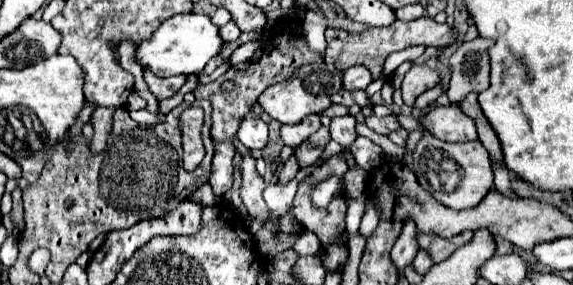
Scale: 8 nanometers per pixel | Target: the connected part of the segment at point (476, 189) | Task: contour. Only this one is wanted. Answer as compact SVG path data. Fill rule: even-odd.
M424 134L422 140L418 142L414 154L412 154L412 160L414 160L414 172L416 172L416 180L418 180L418 184L420 184L426 192L430 192L430 194L440 202L440 204L444 204L444 206L448 206L448 208L452 208L452 210L474 208L474 206L476 206L476 204L478 204L478 202L480 202L480 200L482 200L490 190L492 190L492 186L494 186L494 176L492 176L492 168L490 168L490 154L488 154L486 148L480 144L480 140L450 144L450 142L440 142L440 140L436 140L434 136L430 136L430 134ZM428 148L434 148L434 150L442 150L442 152L446 152L446 156L452 158L452 160L460 166L462 180L460 180L460 184L458 184L458 188L456 188L454 192L436 196L436 192L430 188L430 184L428 184L428 180L426 180L426 172L418 166L420 154L424 154Z

